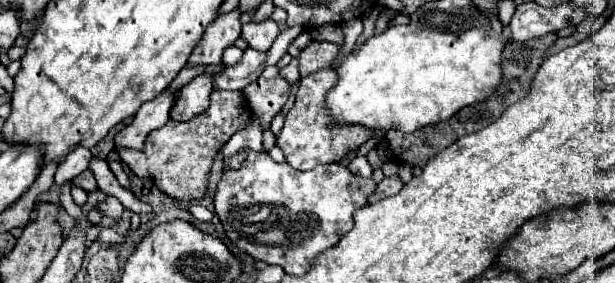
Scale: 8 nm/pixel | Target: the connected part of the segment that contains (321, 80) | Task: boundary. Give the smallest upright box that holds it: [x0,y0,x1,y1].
[276,68,376,170]

